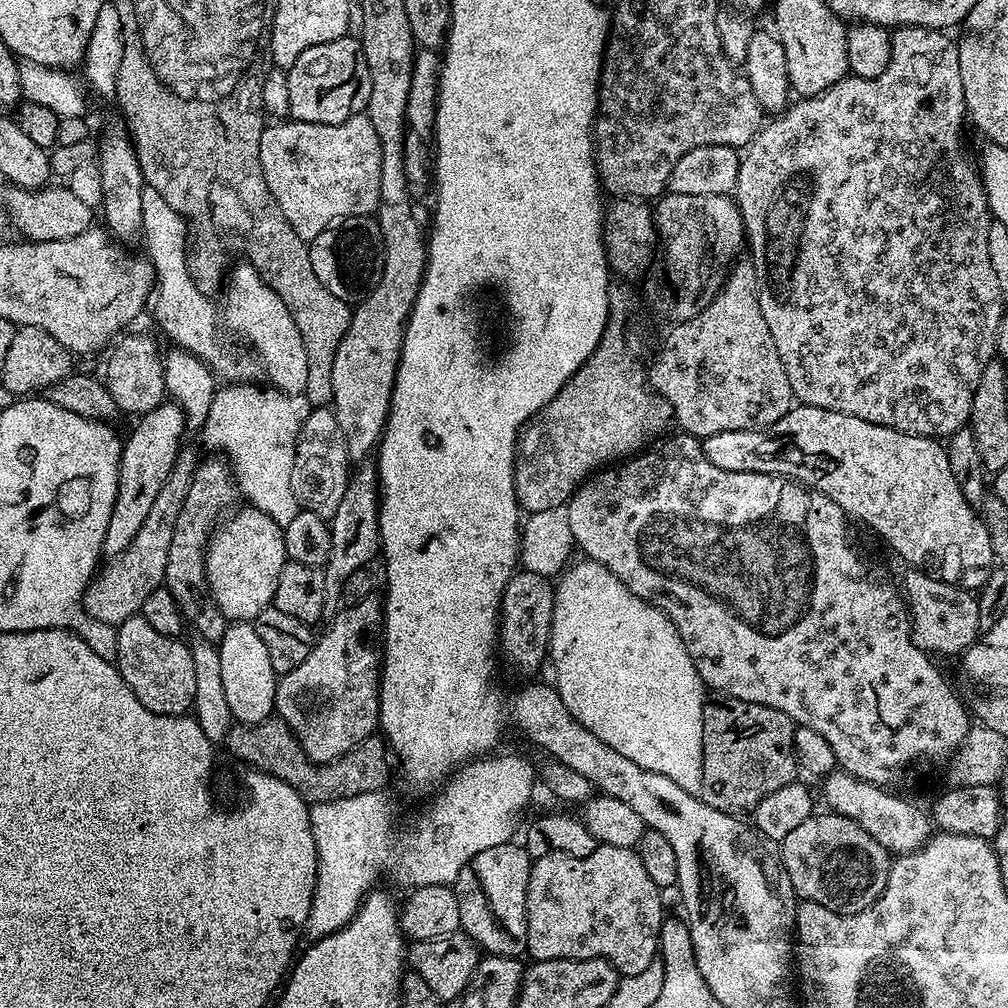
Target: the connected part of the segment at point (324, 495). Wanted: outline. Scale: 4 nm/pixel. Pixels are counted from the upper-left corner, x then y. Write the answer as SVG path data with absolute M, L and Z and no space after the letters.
M313 407L300 428L294 450L294 470L291 471L291 485L299 507L331 521L334 510L338 510L338 502L342 502L342 494L346 494L349 475L350 461L338 418L331 407Z

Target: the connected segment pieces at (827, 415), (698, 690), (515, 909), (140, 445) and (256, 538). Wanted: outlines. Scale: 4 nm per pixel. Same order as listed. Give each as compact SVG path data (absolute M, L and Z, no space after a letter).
M797 403L778 422L774 422L766 429L758 428L722 428L712 430L703 437L704 453L714 466L722 470L734 470L735 472L757 472L758 474L770 474L771 476L786 476L807 487L813 488L815 492L826 494L830 502L834 502L844 512L845 517L853 521L861 520L868 528L873 528L902 559L913 569L927 572L929 576L938 578L947 584L956 584L960 588L979 590L988 581L988 573L994 564L992 547L990 546L990 534L986 530L983 519L978 515L977 509L972 508L962 498L962 490L958 490L958 481L954 479L954 473L950 470L950 458L947 447L939 439L930 436L912 436L908 432L899 432L886 426L878 426L874 422L866 422L862 418L854 418L854 414L842 414L838 410L826 410L818 406Z
M587 558L578 560L559 577L558 583L555 585L552 637L548 643L548 654L550 668L552 664L552 672L556 675L556 680L554 679L556 692L574 719L582 722L582 726L586 726L586 730L590 730L590 734L598 734L598 738L602 738L602 742L606 742L606 746L614 746L614 750L618 750L618 754L630 758L630 762L638 762L638 766L642 766L646 770L654 770L654 774L666 774L666 778L678 782L678 786L682 786L682 790L699 794L702 790L702 718L706 703L704 679L698 674L674 622L663 610L655 608L653 604L647 604L642 598L633 596L629 588L609 568L602 566L598 561Z
M509 842L502 846L490 846L490 850L482 850L473 858L470 872L476 875L480 883L480 892L488 903L494 919L500 928L512 940L527 941L528 915L526 914L526 890L530 882L530 870L533 857L528 855L523 843Z
M174 402L159 404L135 423L120 449L118 494L114 498L114 510L110 510L110 526L106 526L104 539L103 555L108 558L120 556L122 550L134 542L138 530L142 530L142 522L146 522L146 517L150 515L158 490L162 490L166 478L170 478L182 447L180 438L186 433L184 412Z
M244 506L241 512L226 520L213 531L204 554L208 585L225 620L252 622L262 610L270 607L274 590L278 590L278 574L282 574L286 562L284 530L253 506Z

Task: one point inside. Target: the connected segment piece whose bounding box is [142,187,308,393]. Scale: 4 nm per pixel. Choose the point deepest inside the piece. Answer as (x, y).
(276, 356)

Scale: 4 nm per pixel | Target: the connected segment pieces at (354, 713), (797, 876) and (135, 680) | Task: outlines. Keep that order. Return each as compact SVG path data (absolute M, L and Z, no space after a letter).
M375 595L341 607L324 637L312 645L306 662L276 682L275 715L292 728L302 750L316 764L345 756L377 731L380 723L380 666L384 605Z
M831 810L825 813L825 816L808 816L802 826L790 830L790 834L779 841L780 860L800 900L818 902L818 906L826 906L826 910L849 916L866 910L882 894L892 860L888 849L870 838L858 822L837 816Z
M139 614L126 618L126 622L118 625L116 633L118 634L118 650L116 651L115 666L122 674L126 686L134 690L134 698L159 716L182 716L191 709L194 702L194 658L192 649L187 643L183 644L183 639L158 634L158 630L150 627L150 622Z

